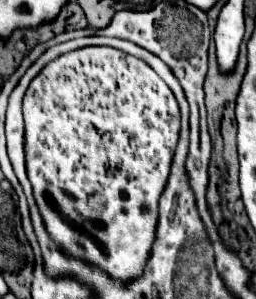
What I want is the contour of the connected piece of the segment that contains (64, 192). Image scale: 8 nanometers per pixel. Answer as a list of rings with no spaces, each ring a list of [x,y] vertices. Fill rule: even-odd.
[[[85,47],[85,49],[65,53],[57,59],[53,59],[51,63],[47,63],[41,69],[41,73],[31,81],[31,85],[25,93],[23,115],[25,115],[27,175],[29,175],[29,181],[33,185],[33,195],[35,195],[35,201],[39,205],[39,211],[43,215],[45,227],[51,233],[51,237],[55,239],[55,243],[63,251],[67,251],[69,255],[79,257],[83,261],[89,261],[91,265],[97,265],[99,269],[103,269],[111,277],[117,277],[117,279],[135,277],[135,273],[139,273],[139,269],[145,265],[145,259],[149,257],[153,231],[155,231],[155,223],[157,223],[157,201],[159,201],[159,195],[165,187],[169,167],[171,167],[171,159],[173,159],[173,149],[177,145],[179,107],[177,107],[177,101],[175,101],[171,89],[161,81],[161,77],[149,65],[145,65],[137,57],[131,57],[131,55],[127,55],[123,51],[117,51],[117,49],[111,49],[111,47]],[[95,195],[99,195],[99,199],[101,199],[99,209],[93,209],[89,205],[89,199],[95,197]]]

